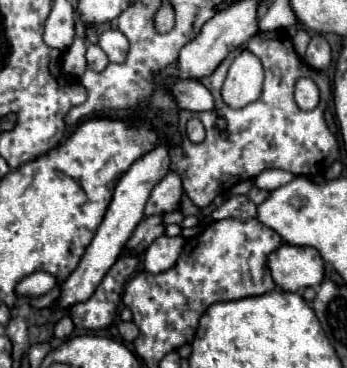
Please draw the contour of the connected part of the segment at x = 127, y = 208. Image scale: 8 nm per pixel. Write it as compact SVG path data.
M159 144L155 150L151 150L149 154L145 154L143 158L139 158L127 172L125 176L119 180L119 184L115 186L115 194L113 200L107 208L107 214L95 234L95 238L91 240L91 244L87 246L79 266L69 274L69 280L65 280L65 284L61 284L61 296L57 302L59 310L71 308L77 302L85 302L89 300L89 296L95 292L95 288L101 284L103 276L109 272L109 268L117 262L117 256L121 254L121 250L125 248L125 242L131 238L133 230L137 228L137 224L143 220L143 208L147 204L147 198L153 190L153 186L169 172L169 154L165 144Z

